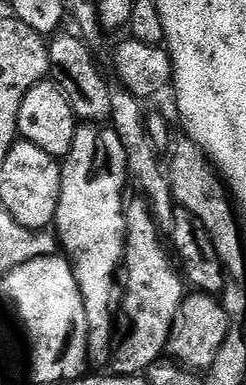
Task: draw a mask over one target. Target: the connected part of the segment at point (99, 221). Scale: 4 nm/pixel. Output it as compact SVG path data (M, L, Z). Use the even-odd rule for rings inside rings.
M86 123L83 124L76 131L74 136L74 142L72 143L72 151L68 151L68 155L61 162L62 166L62 182L60 183L60 203L58 204L58 210L54 216L53 228L56 230L57 236L66 244L66 250L64 250L67 260L71 263L71 268L74 272L74 279L78 283L78 290L80 296L82 297L82 317L86 321L86 343L88 345L88 361L89 363L100 369L104 366L106 368L111 364L113 360L113 345L114 338L112 339L112 321L110 317L110 301L112 299L112 289L114 287L114 279L112 275L115 273L117 267L119 270L120 264L123 262L125 256L125 246L126 246L126 214L124 212L124 200L122 201L122 196L126 193L126 181L128 185L128 170L126 167L126 152L124 151L124 143L120 143L120 135L116 135L116 131L113 127L107 127L102 123Z

